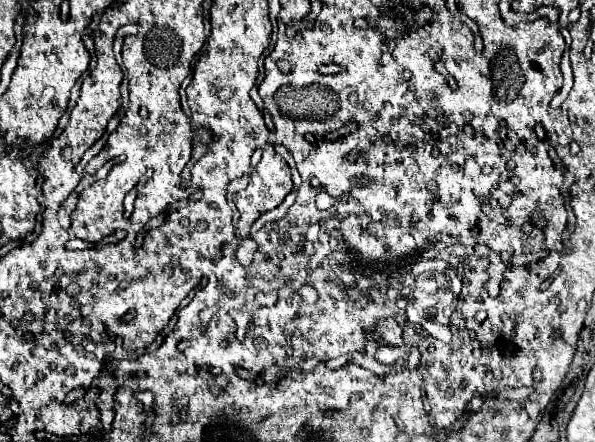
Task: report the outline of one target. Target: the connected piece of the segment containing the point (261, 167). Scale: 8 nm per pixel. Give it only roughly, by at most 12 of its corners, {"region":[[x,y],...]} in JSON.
{"region":[[269,145],[233,201],[240,238],[293,191],[291,169]]}

